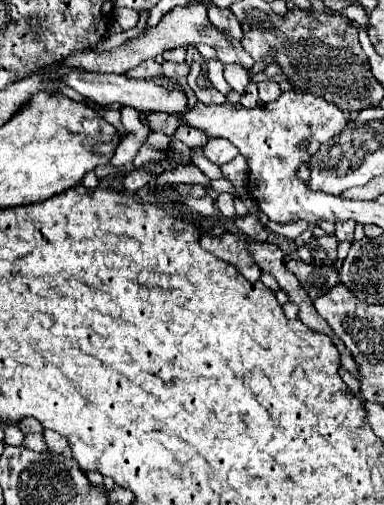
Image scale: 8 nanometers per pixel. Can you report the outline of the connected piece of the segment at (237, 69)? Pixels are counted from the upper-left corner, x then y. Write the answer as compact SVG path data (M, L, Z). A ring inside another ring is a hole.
M227 64L224 69L224 77L227 84L233 90L237 90L239 94L243 94L245 86L249 84L249 72L241 64Z

